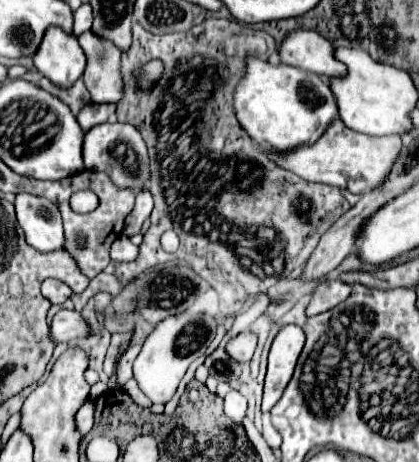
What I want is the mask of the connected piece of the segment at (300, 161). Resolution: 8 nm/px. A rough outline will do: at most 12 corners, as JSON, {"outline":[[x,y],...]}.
{"outline":[[340,119],[310,147],[262,153],[306,181],[366,193],[386,179],[400,137]]}

